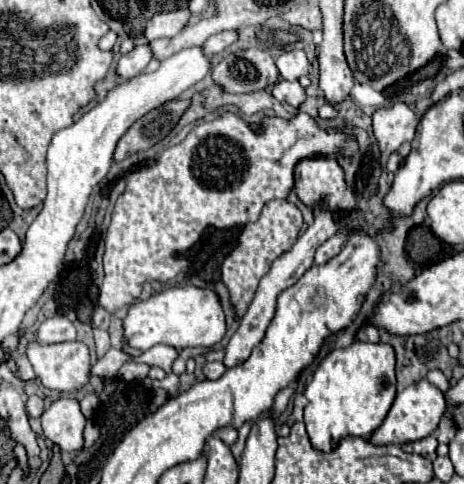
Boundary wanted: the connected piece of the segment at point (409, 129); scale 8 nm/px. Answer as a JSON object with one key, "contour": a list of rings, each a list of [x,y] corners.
{"contour":[[[395,102],[373,112],[373,130],[381,148],[381,164],[385,164],[389,154],[399,150],[403,142],[413,140],[417,124],[417,114],[403,102]]]}

